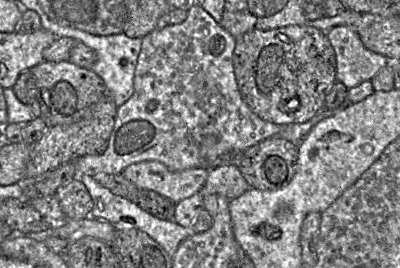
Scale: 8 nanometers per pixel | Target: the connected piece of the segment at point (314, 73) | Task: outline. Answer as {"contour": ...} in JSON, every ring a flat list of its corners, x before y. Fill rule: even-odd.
{"contour":[[290,25,272,30,252,30,235,38,236,42,233,52,234,74,241,96,253,113,265,121,277,125,289,125,308,122,325,108,326,96,336,81,336,55,326,33,309,26]]}

